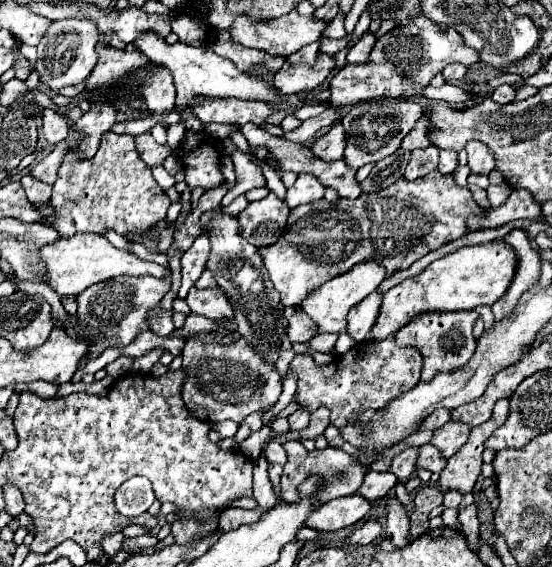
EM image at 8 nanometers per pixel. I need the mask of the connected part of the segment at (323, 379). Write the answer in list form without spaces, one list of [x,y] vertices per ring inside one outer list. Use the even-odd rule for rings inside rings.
[[[393,336],[375,342],[375,346],[369,342],[359,344],[359,348],[351,348],[327,366],[317,366],[311,356],[301,354],[291,362],[291,372],[297,376],[297,406],[307,412],[327,406],[331,410],[331,424],[343,428],[347,424],[355,424],[359,414],[365,410],[381,410],[389,404],[389,398],[397,398],[397,394],[411,390],[419,382],[421,366],[421,352],[411,346],[397,346]]]

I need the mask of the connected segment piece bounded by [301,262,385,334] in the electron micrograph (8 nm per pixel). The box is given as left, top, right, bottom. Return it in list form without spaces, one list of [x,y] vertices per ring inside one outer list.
[[[363,262],[357,264],[349,270],[349,274],[341,274],[329,282],[325,282],[321,288],[313,290],[307,294],[305,302],[301,304],[303,312],[315,322],[317,326],[317,334],[325,334],[325,332],[341,332],[345,330],[345,322],[347,322],[347,312],[353,304],[361,302],[365,296],[369,296],[385,278],[385,268],[377,262]]]

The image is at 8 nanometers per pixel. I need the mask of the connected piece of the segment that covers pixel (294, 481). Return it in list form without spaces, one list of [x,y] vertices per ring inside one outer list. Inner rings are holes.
[[[295,440],[295,442],[287,442],[285,446],[287,452],[287,464],[283,468],[283,476],[281,476],[281,500],[283,502],[297,502],[301,500],[299,494],[299,484],[305,482],[305,478],[317,474],[319,478],[325,478],[325,486],[321,486],[321,490],[317,490],[319,502],[327,502],[335,498],[351,496],[361,488],[361,482],[365,478],[365,470],[361,470],[361,462],[357,462],[355,456],[343,452],[341,448],[325,448],[325,450],[313,450],[307,452],[305,446]]]

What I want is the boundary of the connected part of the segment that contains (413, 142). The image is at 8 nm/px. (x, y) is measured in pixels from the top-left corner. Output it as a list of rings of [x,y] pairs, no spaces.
[[[421,118],[415,124],[415,128],[405,136],[401,148],[403,150],[415,150],[415,148],[427,148],[427,146],[431,146],[431,142],[427,140],[427,124],[429,122],[425,118]]]

